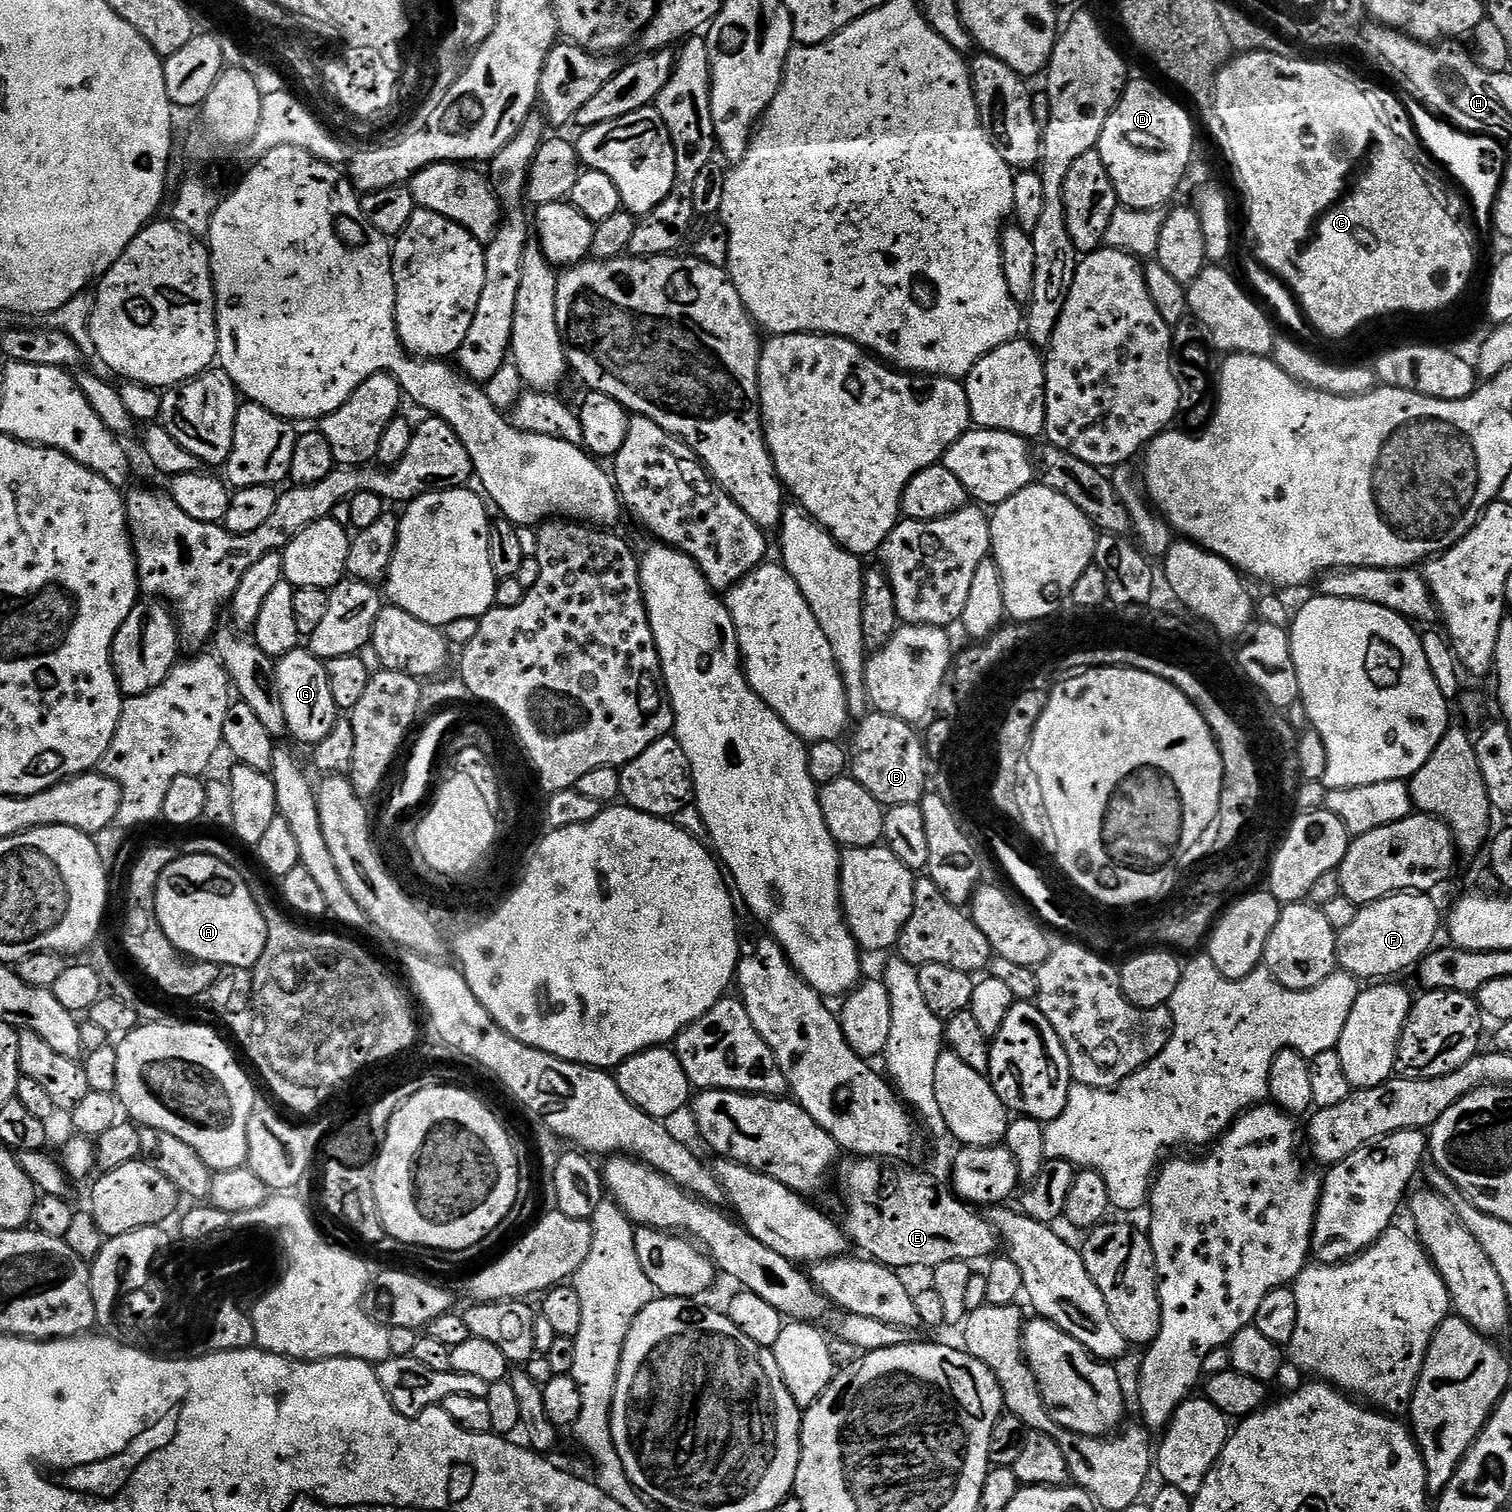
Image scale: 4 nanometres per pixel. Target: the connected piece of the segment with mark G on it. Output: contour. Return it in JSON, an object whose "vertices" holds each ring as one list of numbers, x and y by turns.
{"vertices":[[301,646,276,660,276,677,278,694,282,694,282,710,286,710,288,736,308,746,322,742,322,738,334,730,338,719,334,694,330,694,327,663,319,660,307,647]]}

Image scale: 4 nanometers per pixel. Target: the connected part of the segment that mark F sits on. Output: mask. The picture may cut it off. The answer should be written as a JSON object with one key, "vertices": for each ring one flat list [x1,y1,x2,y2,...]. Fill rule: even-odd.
{"vertices":[[1397,892,1363,905,1354,923,1346,926,1346,930,1339,932,1336,937,1339,967,1361,981,1376,982,1381,978,1395,977,1392,976,1395,972,1411,964,1412,967,1419,965,1437,943,1436,931,1442,928,1442,912,1440,916,1432,898,1419,892]]}

